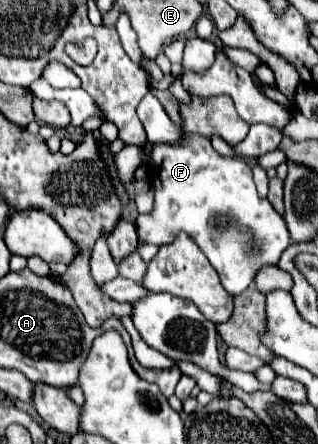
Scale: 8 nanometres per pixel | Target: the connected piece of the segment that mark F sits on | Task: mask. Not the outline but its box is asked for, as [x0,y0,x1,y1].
[136,134,290,294]

